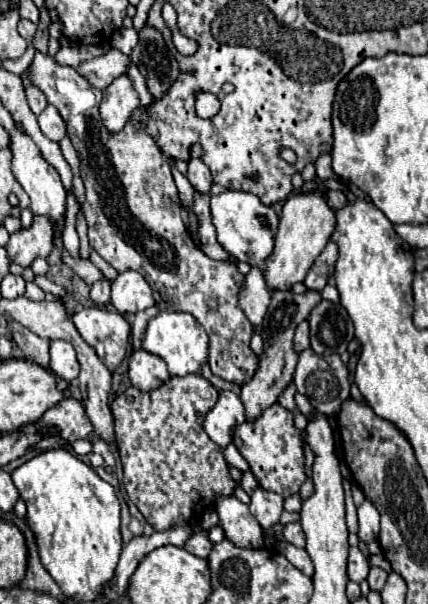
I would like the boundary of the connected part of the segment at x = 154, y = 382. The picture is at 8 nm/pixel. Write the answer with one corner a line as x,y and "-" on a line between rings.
138,349
130,355
128,377
130,383
140,391
152,391
158,385
162,385
170,377
170,373
162,357
154,357
154,353
146,353
144,349

